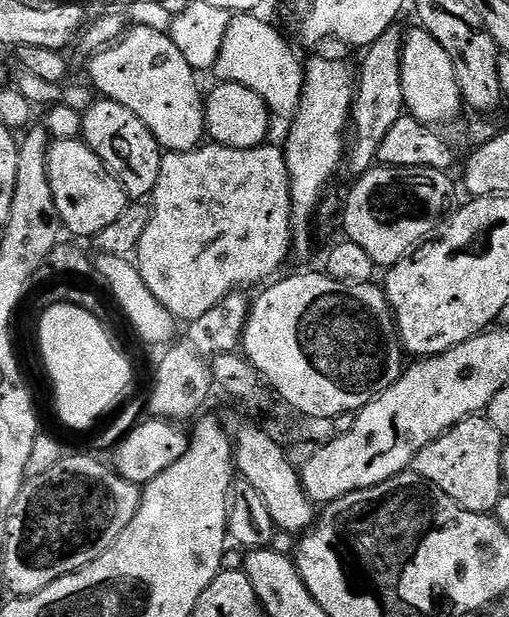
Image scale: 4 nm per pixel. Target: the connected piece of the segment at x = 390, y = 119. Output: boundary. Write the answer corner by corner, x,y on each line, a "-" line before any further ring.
395,26
384,30
376,42
361,53
362,69
356,72
356,91
354,108
350,111
348,129
348,147
344,157
345,171
357,178
375,167
380,150
380,142
388,135
388,130
396,126
398,119
404,115
404,86
402,85
402,41
404,32

